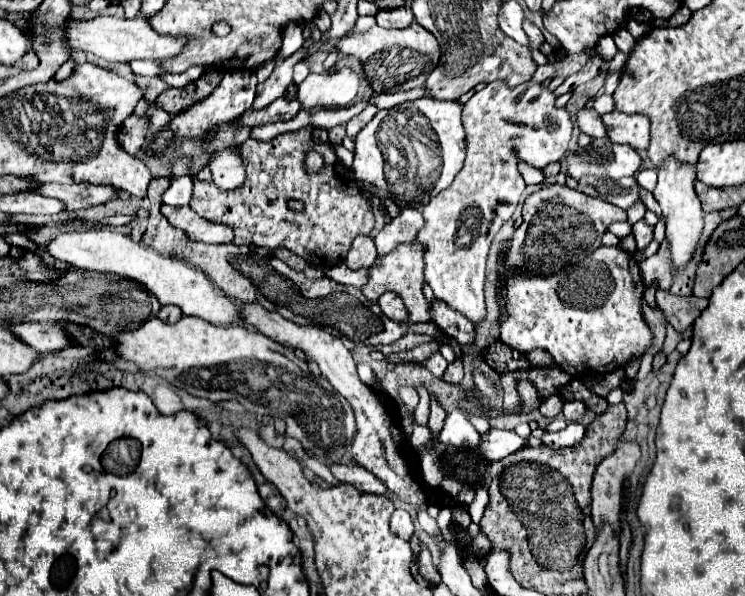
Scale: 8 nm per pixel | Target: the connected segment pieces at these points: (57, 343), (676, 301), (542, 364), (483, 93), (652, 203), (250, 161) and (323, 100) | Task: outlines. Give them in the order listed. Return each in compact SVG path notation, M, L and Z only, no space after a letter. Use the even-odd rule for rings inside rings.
M20 322L20 324L10 324L8 330L34 348L36 352L54 352L64 346L72 346L72 342L66 338L64 330L56 322Z
M656 290L656 304L666 314L668 324L672 324L678 332L684 332L694 324L694 320L702 314L702 310L708 306L706 298L696 296L674 296L664 290Z
M534 350L534 352L528 354L526 358L528 358L530 364L536 366L536 368L546 368L546 360L552 360L552 356L550 356L548 352L544 352L544 350Z
M506 80L488 82L464 104L462 120L468 134L468 154L464 168L458 172L450 188L436 194L424 206L422 214L426 218L426 224L424 228L420 228L416 242L422 242L426 246L424 280L432 286L436 298L442 300L448 308L460 312L462 316L468 316L472 324L480 324L486 316L484 280L486 280L486 258L492 238L502 228L502 224L514 216L520 196L526 190L526 182L518 170L518 162L526 162L538 170L544 170L548 164L558 162L568 150L574 122L566 108L556 106L554 92L532 80L516 88L508 86Z
M639 186L639 194L640 199L644 203L645 207L648 210L653 211L658 217L660 217L662 215L662 211L659 204L655 200L653 194L648 192L647 190L644 190L640 186Z
M302 128L298 132L280 134L270 142L246 140L240 146L248 172L244 188L238 188L236 192L220 192L214 186L208 168L202 168L194 178L190 208L210 222L232 226L236 246L284 246L302 256L308 264L324 270L340 264L350 252L352 240L358 234L372 232L374 214L352 172L340 164L338 176L338 160L330 144L328 156L322 156L324 166L316 174L306 172L306 154L314 148L310 134L312 128ZM288 200L300 200L304 212L290 210Z
M340 68L332 74L314 74L310 72L302 84L298 84L298 100L304 108L340 108L340 106L350 106L352 100L356 98L358 92L358 74L352 72L350 68Z

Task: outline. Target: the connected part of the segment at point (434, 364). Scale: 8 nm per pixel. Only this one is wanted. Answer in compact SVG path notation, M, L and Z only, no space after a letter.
M434 354L434 356L430 356L430 358L426 360L426 368L428 368L436 378L440 378L440 376L444 374L444 370L446 370L446 360L442 358L442 354Z

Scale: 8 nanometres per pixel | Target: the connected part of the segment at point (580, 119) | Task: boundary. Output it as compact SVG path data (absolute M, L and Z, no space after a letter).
M582 108L578 114L576 114L576 122L580 126L580 130L592 138L604 138L606 136L606 128L602 124L602 118L600 114L592 108L592 110L586 110Z

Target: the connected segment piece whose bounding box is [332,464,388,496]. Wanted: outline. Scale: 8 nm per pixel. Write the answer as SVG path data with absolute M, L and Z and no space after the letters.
M334 464L334 466L332 466L332 474L334 474L334 478L336 478L338 482L352 484L352 486L358 488L360 492L372 492L372 494L388 496L388 488L386 488L376 476L372 476L366 468L362 468L362 466Z

